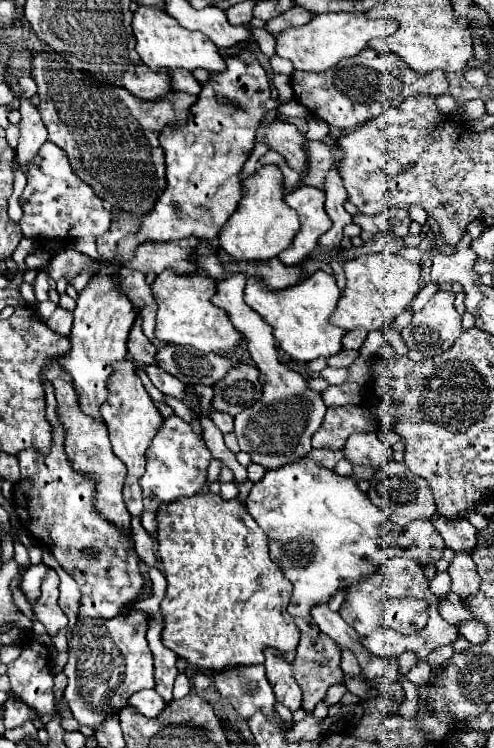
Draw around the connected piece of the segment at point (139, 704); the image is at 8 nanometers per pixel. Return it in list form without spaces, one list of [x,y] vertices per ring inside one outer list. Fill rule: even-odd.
[[[141,690],[141,692],[133,694],[129,700],[135,706],[135,710],[145,714],[147,718],[159,716],[163,712],[163,706],[167,706],[167,702],[155,690]]]

